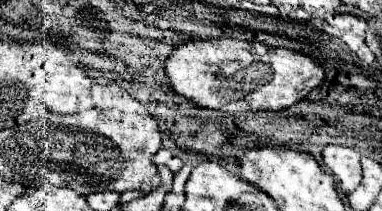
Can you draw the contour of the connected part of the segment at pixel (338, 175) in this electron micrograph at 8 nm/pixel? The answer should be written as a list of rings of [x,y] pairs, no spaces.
[[[326,145],[322,149],[322,161],[338,181],[338,187],[344,195],[360,185],[362,167],[358,151],[342,145]]]

